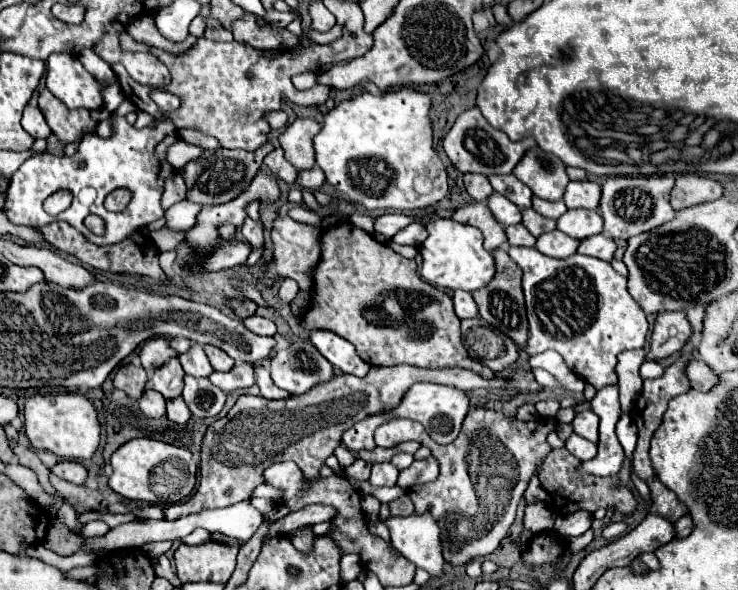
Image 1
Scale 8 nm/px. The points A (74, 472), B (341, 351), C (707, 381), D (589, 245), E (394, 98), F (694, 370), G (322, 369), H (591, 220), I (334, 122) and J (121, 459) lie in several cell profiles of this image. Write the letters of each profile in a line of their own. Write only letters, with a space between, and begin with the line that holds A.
A
B
C F
D
E I
G
H
J

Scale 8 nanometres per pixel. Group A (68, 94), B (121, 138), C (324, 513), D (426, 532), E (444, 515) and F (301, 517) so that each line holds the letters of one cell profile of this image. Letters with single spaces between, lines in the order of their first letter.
A
B
C F
D
E

